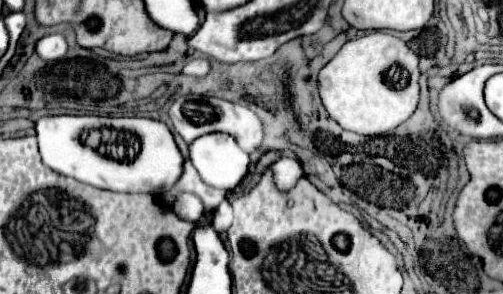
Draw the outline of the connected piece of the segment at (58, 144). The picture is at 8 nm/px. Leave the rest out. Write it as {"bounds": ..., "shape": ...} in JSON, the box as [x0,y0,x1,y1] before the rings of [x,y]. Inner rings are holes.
{"bounds":[37,115,183,195],"shape":[[[57,115],[57,117],[41,117],[37,121],[37,139],[39,139],[39,153],[47,167],[53,171],[73,177],[81,183],[95,185],[109,191],[121,193],[147,193],[147,195],[161,195],[163,191],[171,189],[183,171],[183,155],[175,145],[175,139],[169,127],[161,121],[143,119],[143,117],[75,117],[75,115]],[[63,125],[83,125],[83,129],[101,129],[101,127],[115,127],[115,129],[131,129],[137,137],[141,135],[141,149],[139,157],[133,163],[111,161],[107,157],[91,157],[91,149],[87,145],[79,145],[79,137],[63,137]]]}

